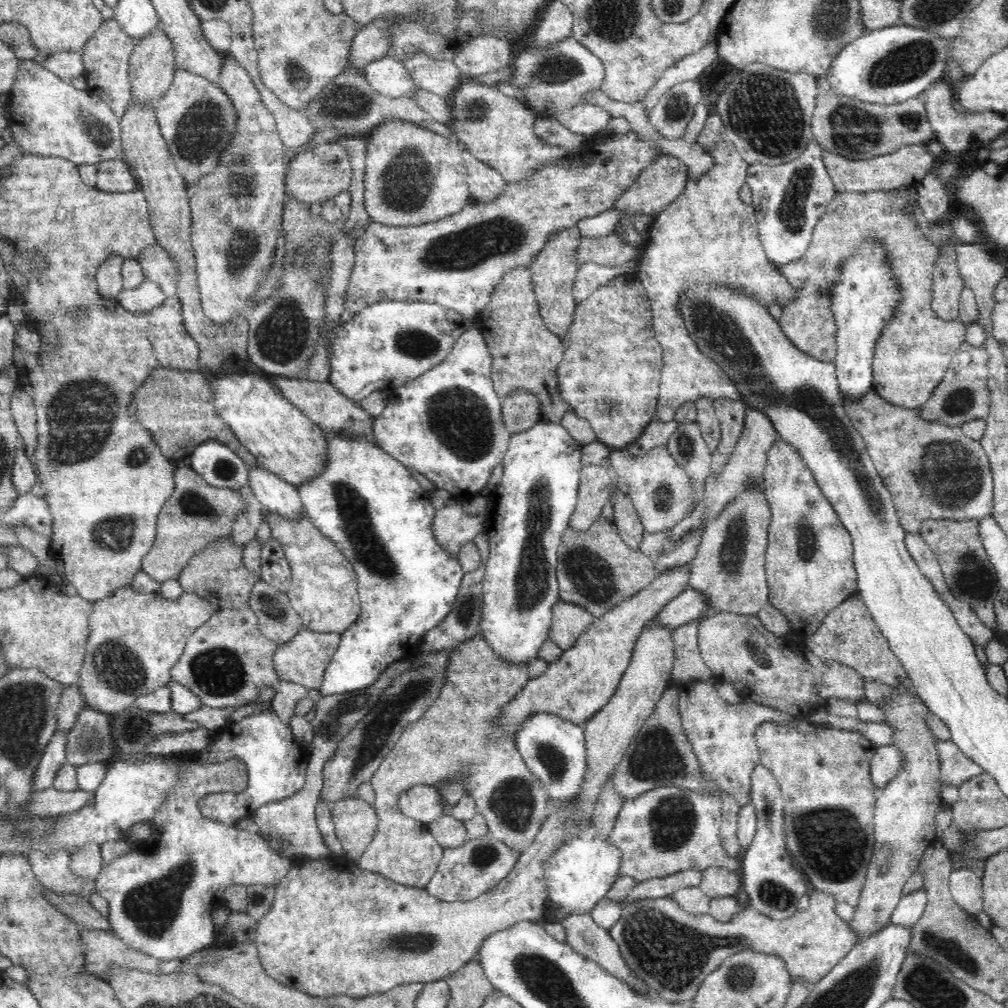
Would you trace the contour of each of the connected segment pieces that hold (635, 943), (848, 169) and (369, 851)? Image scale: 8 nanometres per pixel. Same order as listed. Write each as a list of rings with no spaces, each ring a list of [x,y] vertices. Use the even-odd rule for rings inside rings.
[[[811,886],[807,892],[810,899],[808,908],[804,911],[797,910],[790,918],[784,920],[773,919],[747,906],[729,921],[720,922],[710,914],[687,913],[672,896],[636,900],[622,906],[622,914],[609,933],[618,944],[622,958],[630,966],[630,970],[650,987],[652,993],[658,994],[666,1001],[694,1000],[700,984],[710,972],[716,970],[728,956],[748,949],[778,955],[780,959],[784,959],[788,967],[792,984],[797,983],[798,979],[804,979],[813,987],[846,956],[847,952],[850,952],[858,942],[859,936],[850,928],[848,922],[836,914],[834,907],[837,900],[832,895]]]
[[[923,143],[906,145],[890,154],[866,160],[848,159],[830,151],[822,152],[824,165],[826,165],[838,193],[888,191],[898,189],[903,184],[914,186],[919,180],[922,180],[925,174],[933,170],[935,158]]]
[[[480,634],[464,640],[464,642],[461,642],[453,649],[453,655],[451,656],[450,662],[448,663],[446,669],[446,682],[444,683],[438,698],[430,705],[428,712],[426,712],[426,715],[423,718],[411,723],[404,730],[402,737],[398,739],[398,743],[394,746],[393,751],[389,753],[389,756],[386,756],[386,759],[382,762],[382,764],[380,764],[378,770],[374,772],[374,777],[371,779],[371,783],[374,787],[374,791],[376,792],[376,796],[375,802],[372,805],[374,809],[376,809],[376,813],[378,813],[378,828],[376,828],[374,838],[372,838],[372,842],[368,844],[363,856],[360,857],[358,861],[354,862],[356,866],[360,867],[362,870],[378,873],[379,875],[393,880],[398,884],[426,889],[426,884],[432,880],[432,876],[434,876],[434,874],[436,874],[436,870],[438,870],[438,864],[442,861],[444,849],[442,849],[442,846],[437,843],[434,835],[429,831],[429,828],[425,824],[420,823],[419,821],[411,820],[406,817],[402,811],[400,811],[400,807],[398,807],[398,800],[400,800],[400,796],[402,794],[409,792],[414,785],[436,787],[447,779],[456,779],[459,776],[458,774],[466,775],[464,778],[463,776],[460,776],[462,783],[464,783],[462,784],[462,787],[464,787],[466,795],[470,795],[470,797],[474,799],[477,814],[481,814],[487,820],[489,833],[496,840],[503,842],[506,846],[514,849],[514,851],[518,851],[520,854],[524,853],[529,848],[532,842],[534,842],[534,839],[536,839],[536,836],[538,836],[538,833],[540,832],[549,813],[550,806],[548,804],[548,794],[546,790],[543,790],[541,780],[539,780],[526,766],[526,763],[523,762],[522,756],[517,750],[513,738],[511,738],[507,732],[501,732],[501,730],[499,730],[497,717],[500,715],[500,710],[502,710],[502,708],[504,708],[510,700],[514,700],[514,698],[516,698],[516,694],[522,690],[524,684],[526,684],[526,682],[530,679],[530,675],[528,675],[528,662],[510,663],[508,661],[504,661],[500,655],[496,655],[496,653],[494,653],[494,649],[490,649],[490,644],[488,644],[488,641],[486,641],[486,639],[484,639],[484,637]]]

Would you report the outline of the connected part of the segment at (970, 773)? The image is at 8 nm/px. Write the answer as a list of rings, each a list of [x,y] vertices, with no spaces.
[[[935,738],[940,753],[942,789],[956,787],[959,790],[968,780],[985,772],[980,765],[966,757],[952,740]]]

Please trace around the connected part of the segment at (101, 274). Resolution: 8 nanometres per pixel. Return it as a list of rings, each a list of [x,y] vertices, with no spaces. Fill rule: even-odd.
[[[115,253],[98,268],[96,274],[97,291],[101,295],[100,299],[106,303],[116,300],[119,292],[123,289],[121,270],[125,259],[125,256]]]

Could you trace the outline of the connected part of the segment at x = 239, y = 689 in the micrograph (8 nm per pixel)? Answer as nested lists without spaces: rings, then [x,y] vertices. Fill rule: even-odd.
[[[220,609],[188,638],[180,660],[172,667],[171,678],[189,688],[201,704],[240,707],[256,701],[260,687],[278,688],[281,679],[273,663],[277,645],[262,635],[252,609]]]

